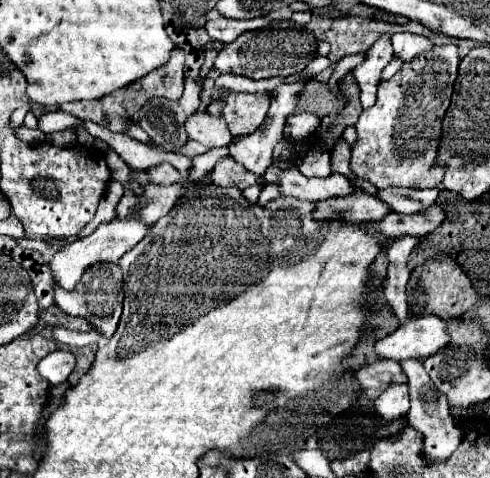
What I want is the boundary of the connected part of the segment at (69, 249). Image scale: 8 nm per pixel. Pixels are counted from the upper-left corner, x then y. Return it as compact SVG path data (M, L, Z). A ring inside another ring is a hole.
M126 216L124 220L110 220L110 222L102 222L90 236L86 238L78 238L74 240L72 244L68 244L66 248L58 250L54 256L52 256L52 272L54 272L54 280L56 284L60 284L62 288L66 290L72 290L82 272L90 266L90 264L96 264L96 262L118 262L126 252L130 252L146 234L150 232L150 226L144 224L140 220L140 216Z

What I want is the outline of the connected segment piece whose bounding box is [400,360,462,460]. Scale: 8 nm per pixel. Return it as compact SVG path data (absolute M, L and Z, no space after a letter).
M404 360L400 364L408 376L408 386L410 386L410 412L408 412L408 424L424 434L424 452L430 454L436 460L446 460L460 444L462 440L462 430L458 422L450 414L448 400L436 392L436 386L432 384L428 372L424 370L420 360Z

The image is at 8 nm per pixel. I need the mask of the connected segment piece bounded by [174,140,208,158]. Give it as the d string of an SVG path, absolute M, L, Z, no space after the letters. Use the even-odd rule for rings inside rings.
M188 140L188 144L186 144L186 146L174 148L174 152L186 154L186 156L190 156L190 158L194 158L194 156L198 156L198 154L202 154L202 152L206 152L206 150L208 150L208 148L204 148L202 144L196 144L196 142L192 142L192 140Z

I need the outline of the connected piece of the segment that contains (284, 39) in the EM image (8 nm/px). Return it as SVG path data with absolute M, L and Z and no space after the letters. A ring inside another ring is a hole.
M284 20L284 22L276 22L276 28L262 28L262 30L250 30L240 34L234 42L226 44L218 52L214 68L220 74L238 74L238 76L248 76L252 80L290 76L308 66L310 54L312 58L316 56L316 44L318 42L310 30L290 20Z

